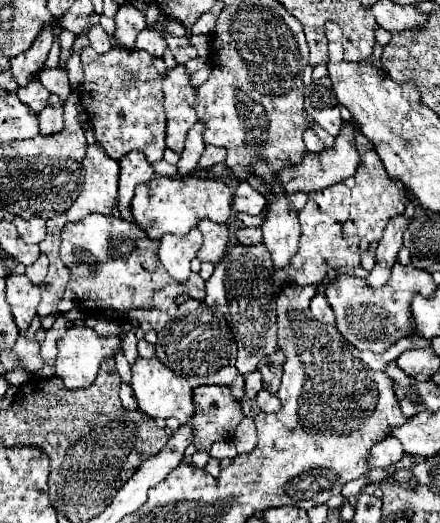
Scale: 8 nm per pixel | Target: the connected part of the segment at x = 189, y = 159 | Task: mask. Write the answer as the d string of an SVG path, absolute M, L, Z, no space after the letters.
M198 121L190 131L188 131L188 137L186 137L186 147L180 155L180 161L176 164L177 171L180 175L186 175L186 173L192 173L200 161L200 155L204 151L204 141L202 141L202 123Z

